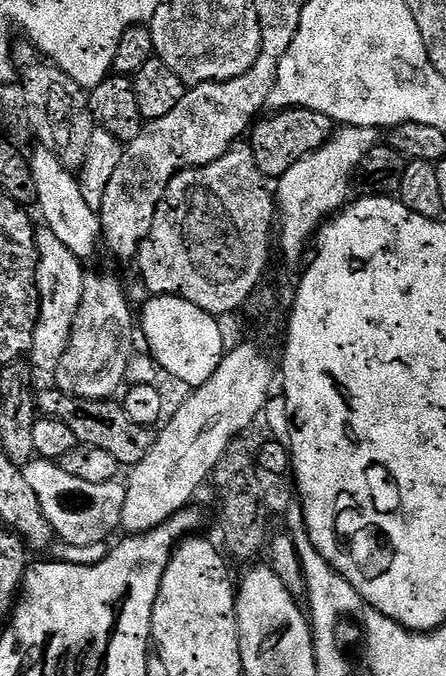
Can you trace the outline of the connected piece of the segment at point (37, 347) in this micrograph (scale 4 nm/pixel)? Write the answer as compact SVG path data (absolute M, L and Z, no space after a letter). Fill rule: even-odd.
M45 224L36 228L35 242L39 255L36 284L40 306L28 358L37 373L54 374L68 349L73 318L76 317L82 300L86 270L82 268L81 259L70 252Z

